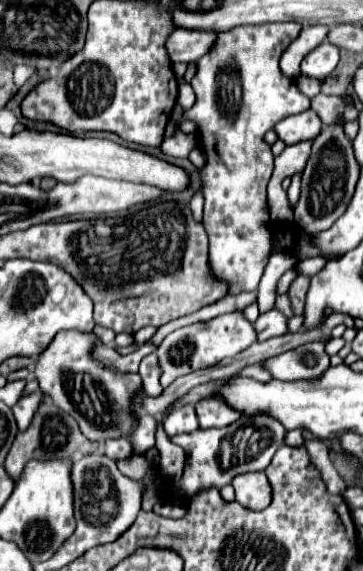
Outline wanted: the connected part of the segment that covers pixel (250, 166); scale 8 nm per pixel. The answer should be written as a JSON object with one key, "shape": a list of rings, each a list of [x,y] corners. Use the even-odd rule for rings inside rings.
{"shape":[[[269,23],[217,33],[213,51],[197,61],[197,73],[191,81],[197,95],[195,105],[183,113],[181,121],[169,121],[165,127],[163,139],[169,139],[179,123],[197,123],[201,147],[207,155],[203,167],[203,227],[209,237],[209,267],[217,279],[229,285],[229,295],[257,291],[271,255],[267,183],[273,173],[273,153],[263,137],[281,119],[309,109],[309,99],[279,69],[285,47],[297,39],[301,29],[299,23],[285,23],[285,27]],[[235,77],[241,89],[233,89]]]}

